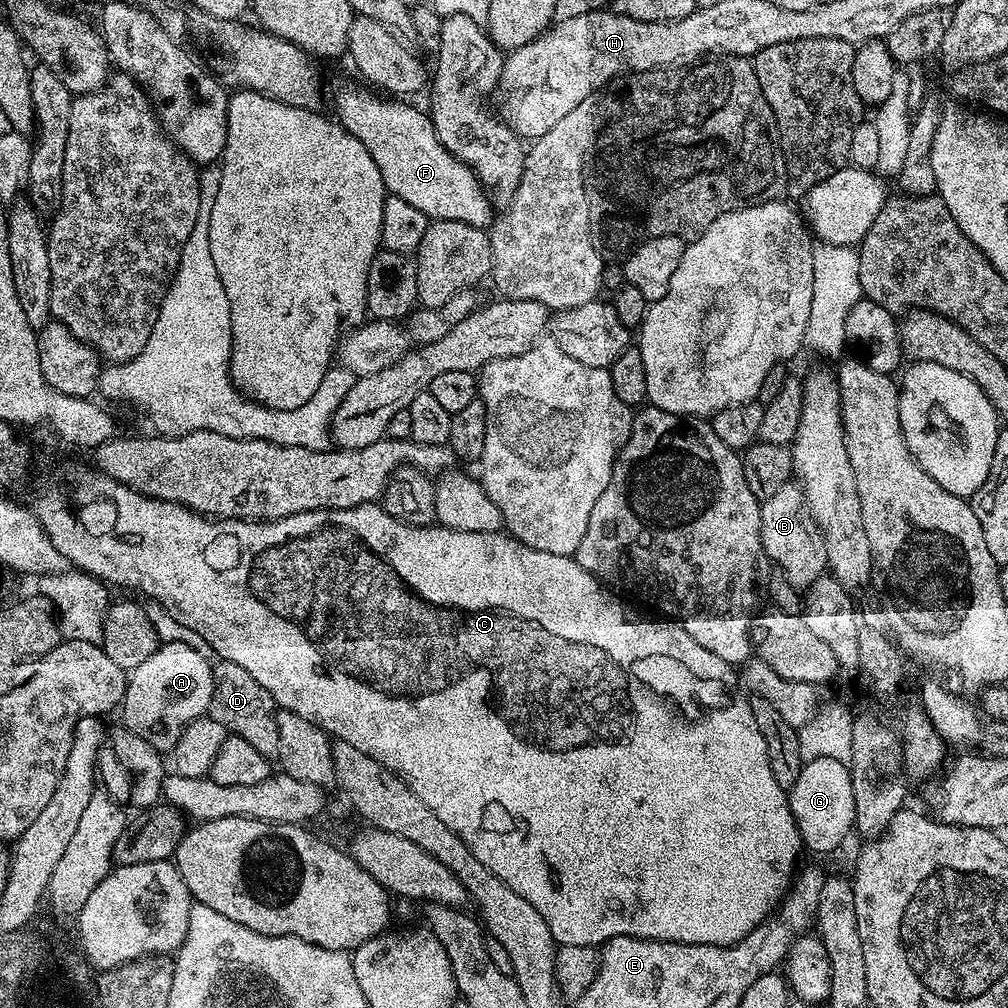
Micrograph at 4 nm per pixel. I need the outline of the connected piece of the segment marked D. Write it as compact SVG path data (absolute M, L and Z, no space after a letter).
M220 660L213 667L214 674L214 694L208 707L208 712L217 720L222 722L222 726L227 728L231 735L238 738L246 738L258 754L262 754L268 761L275 761L278 757L278 726L276 725L276 714L278 705L274 698L242 666L234 666L234 662Z

